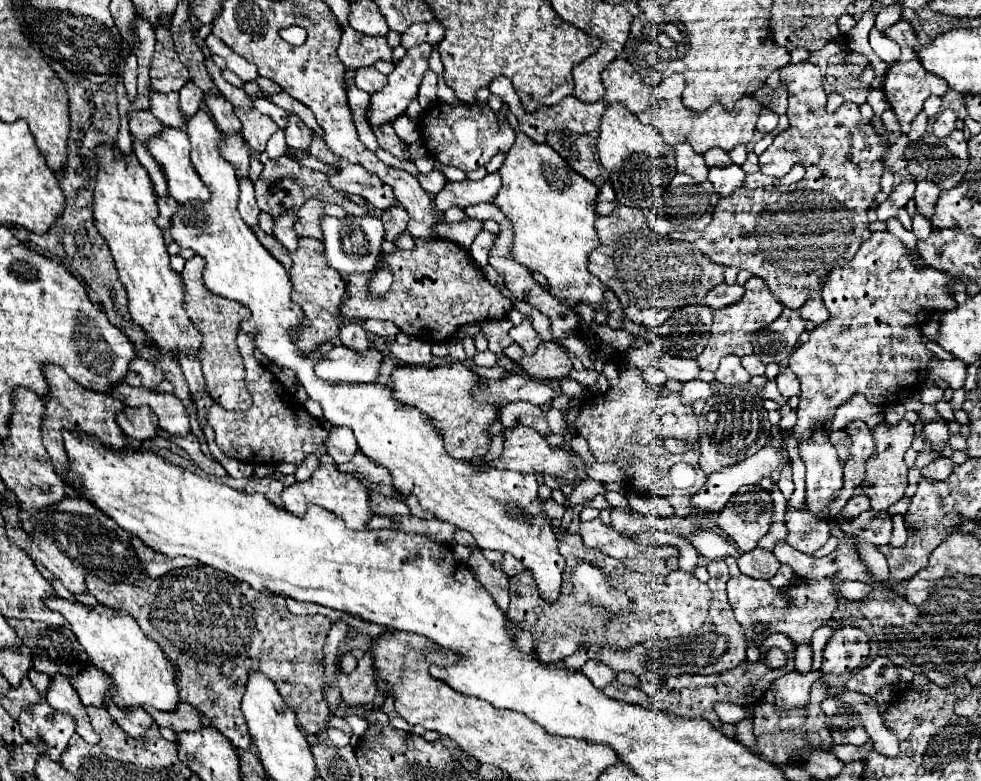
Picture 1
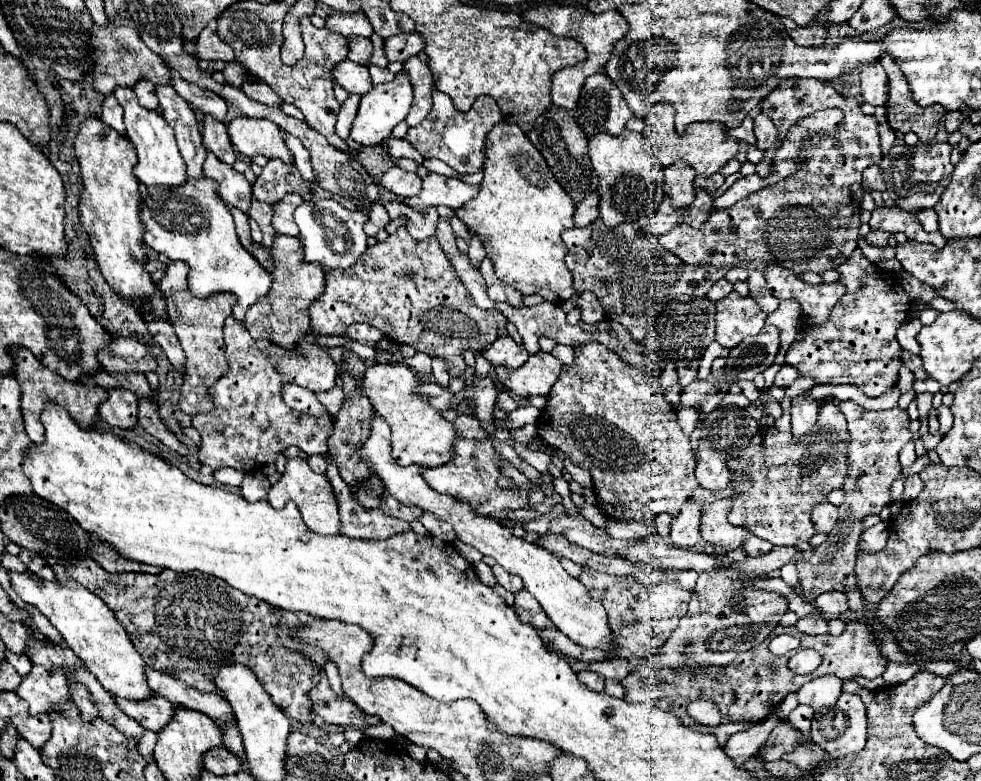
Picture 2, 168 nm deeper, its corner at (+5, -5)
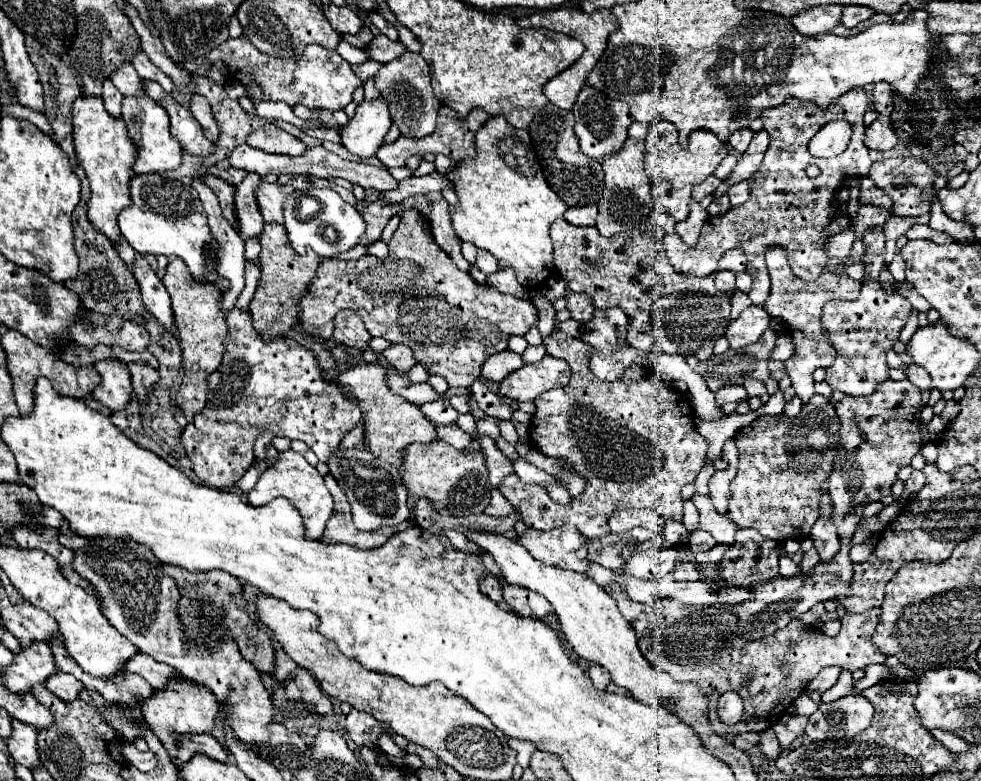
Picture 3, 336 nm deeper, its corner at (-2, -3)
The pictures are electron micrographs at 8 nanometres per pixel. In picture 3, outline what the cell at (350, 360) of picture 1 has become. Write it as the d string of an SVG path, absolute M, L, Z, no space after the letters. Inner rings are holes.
M238 308L228 314L228 336L224 338L222 364L208 376L206 382L206 406L182 430L182 446L192 462L192 470L206 486L234 486L254 462L252 446L256 436L262 432L274 432L276 436L302 440L314 450L320 462L328 462L328 458L338 450L340 440L360 422L360 410L356 408L356 404L344 398L340 388L324 380L318 360L310 350L288 338L272 338L270 342L264 342L252 328L252 318L248 316L248 312Z

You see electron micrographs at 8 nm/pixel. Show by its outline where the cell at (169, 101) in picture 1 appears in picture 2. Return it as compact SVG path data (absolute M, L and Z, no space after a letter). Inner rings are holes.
M137 82L137 86L133 86L135 94L137 94L137 100L143 108L151 110L151 112L157 112L159 110L159 102L157 102L157 94L155 94L155 86L151 82Z

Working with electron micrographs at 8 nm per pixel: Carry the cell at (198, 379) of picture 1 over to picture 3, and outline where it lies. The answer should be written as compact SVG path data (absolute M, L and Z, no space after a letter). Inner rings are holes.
M136 256L134 260L134 276L140 284L142 290L142 300L146 304L146 308L156 316L156 320L176 336L176 326L172 320L172 308L170 308L170 300L168 300L168 292L162 284L162 280L156 276L156 272L152 270L152 266L148 264L148 260L144 256Z

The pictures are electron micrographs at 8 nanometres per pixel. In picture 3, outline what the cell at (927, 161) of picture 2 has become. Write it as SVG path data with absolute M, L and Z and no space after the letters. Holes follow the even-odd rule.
M902 156L902 158L888 158L882 162L874 162L868 178L874 182L876 188L884 190L894 204L894 210L898 210L898 216L922 216L930 212L930 192L934 184L934 172L926 162L912 160L912 156Z

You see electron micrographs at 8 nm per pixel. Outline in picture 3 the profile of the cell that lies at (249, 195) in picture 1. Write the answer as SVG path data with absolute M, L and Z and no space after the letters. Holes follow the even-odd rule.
M146 80L144 92L170 114L172 136L182 144L182 148L192 152L196 158L204 158L208 156L208 152L212 152L212 142L202 136L204 132L200 124L196 124L196 120L192 120L192 114L184 106L180 106L170 94L166 94L160 84Z

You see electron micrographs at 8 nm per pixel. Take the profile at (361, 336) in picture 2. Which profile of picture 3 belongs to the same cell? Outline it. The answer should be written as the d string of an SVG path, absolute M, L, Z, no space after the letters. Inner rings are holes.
M340 310L336 314L332 342L344 344L350 348L358 348L358 350L366 350L368 340L370 340L370 334L368 334L364 322L360 320L360 316L356 312Z

